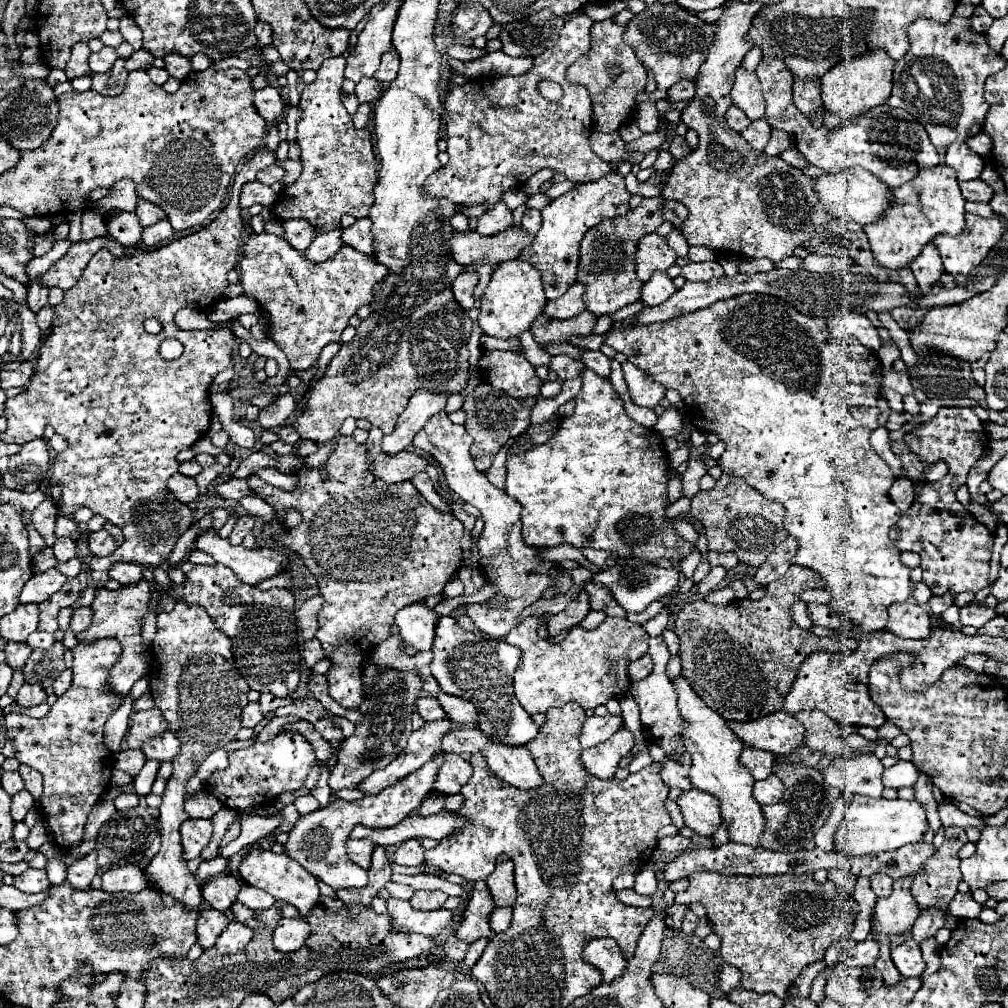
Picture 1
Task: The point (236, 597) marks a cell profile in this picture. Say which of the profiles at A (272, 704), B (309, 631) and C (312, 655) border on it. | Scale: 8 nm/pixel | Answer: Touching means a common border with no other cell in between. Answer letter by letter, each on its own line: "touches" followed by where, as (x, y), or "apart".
A: touches (274, 695)
B: touches (297, 623)
C: touches (301, 654)

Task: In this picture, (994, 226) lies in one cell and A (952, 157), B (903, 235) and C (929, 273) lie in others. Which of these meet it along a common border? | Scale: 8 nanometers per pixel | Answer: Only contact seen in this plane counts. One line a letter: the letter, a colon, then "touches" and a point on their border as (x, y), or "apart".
A: apart
B: touches (951, 233)
C: touches (939, 256)

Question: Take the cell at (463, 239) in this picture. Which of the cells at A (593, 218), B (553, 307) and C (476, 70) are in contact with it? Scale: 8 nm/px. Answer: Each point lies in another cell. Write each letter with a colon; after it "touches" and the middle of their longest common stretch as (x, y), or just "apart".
A: touches (524, 247)
B: apart
C: apart

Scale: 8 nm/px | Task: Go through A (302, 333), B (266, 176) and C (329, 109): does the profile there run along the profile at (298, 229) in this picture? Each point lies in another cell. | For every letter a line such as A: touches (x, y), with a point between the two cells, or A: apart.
A: touches (291, 245)
B: apart
C: touches (304, 219)

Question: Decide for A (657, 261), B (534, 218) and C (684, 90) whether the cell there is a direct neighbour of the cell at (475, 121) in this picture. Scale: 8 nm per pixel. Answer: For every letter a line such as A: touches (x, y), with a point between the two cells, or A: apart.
A: apart
B: apart
C: apart

